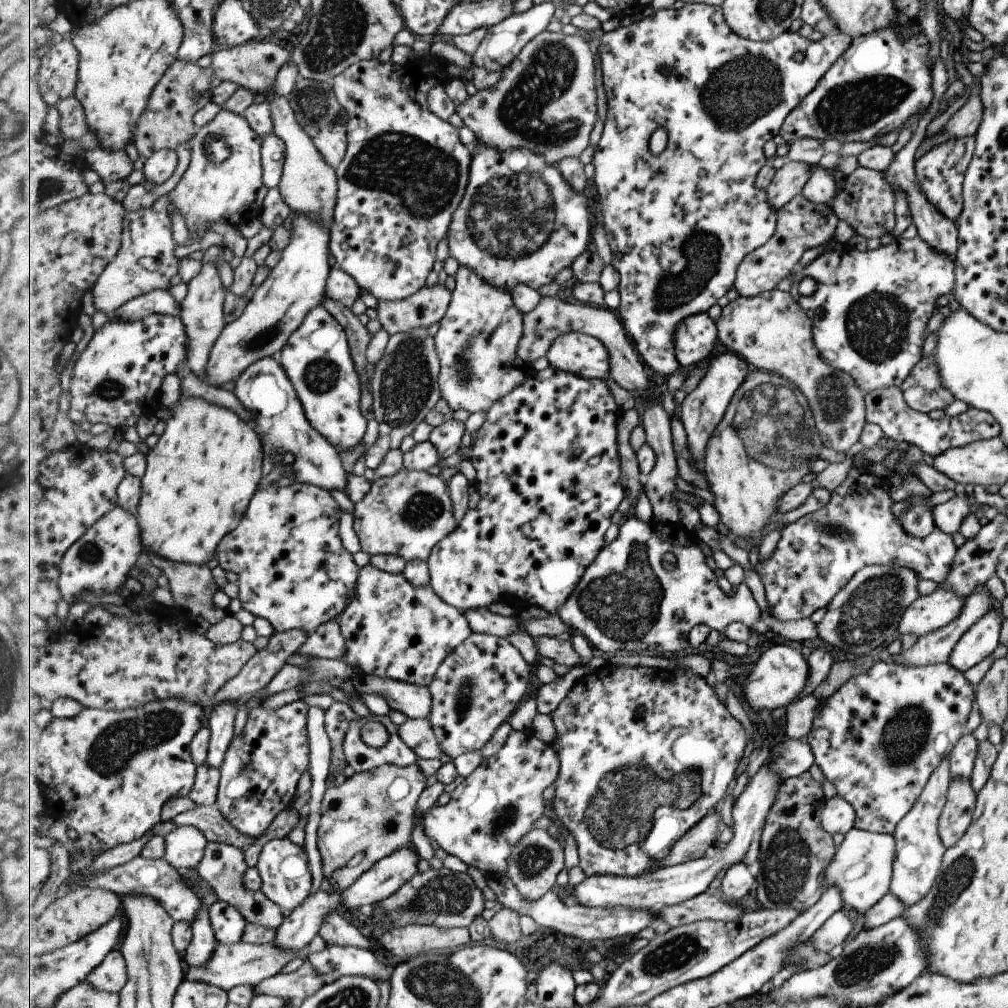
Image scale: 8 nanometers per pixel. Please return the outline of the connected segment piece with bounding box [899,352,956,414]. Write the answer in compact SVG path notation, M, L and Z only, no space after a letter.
M933 352L915 363L899 387L905 404L920 413L945 410L956 399L940 381Z

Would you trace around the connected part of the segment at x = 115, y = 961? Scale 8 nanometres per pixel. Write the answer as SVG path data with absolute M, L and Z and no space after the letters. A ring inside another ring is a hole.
M119 948L113 949L105 961L87 977L95 988L110 993L120 993L128 981L128 966Z

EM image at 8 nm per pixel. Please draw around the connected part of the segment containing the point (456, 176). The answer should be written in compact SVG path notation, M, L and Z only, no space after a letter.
M379 58L358 62L350 66L343 74L332 79L331 84L338 101L348 112L347 124L350 139L346 157L336 170L338 174L338 201L334 210L334 223L331 230L331 254L336 260L336 266L351 274L362 290L370 293L377 301L409 298L427 284L427 278L433 270L433 264L438 259L439 243L450 232L455 211L466 196L467 187L470 185L471 165L474 160L473 150L462 141L458 128L430 110L427 94L419 86L405 82L405 78L401 74L401 65L397 65L395 62L389 60L383 63Z

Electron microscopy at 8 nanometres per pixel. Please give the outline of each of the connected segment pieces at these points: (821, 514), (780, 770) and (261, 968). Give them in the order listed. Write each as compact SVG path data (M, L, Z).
M851 466L845 479L830 492L828 502L812 513L786 524L771 556L758 562L755 572L765 588L768 612L778 620L807 618L817 608L823 608L848 584L851 576L867 565L897 565L912 570L919 579L941 582L948 573L956 547L951 536L934 528L926 537L909 536L889 508L894 503L889 496L887 478L876 476L866 469Z
M784 738L771 749L768 762L770 769L784 781L809 770L809 766L814 762L814 756L805 741Z
M241 940L232 945L219 944L216 952L212 954L207 964L201 965L200 967L188 967L184 981L213 983L226 991L230 991L239 985L251 985L255 988L261 981L278 975L283 970L283 966L297 956L304 955L284 951L273 943L256 945Z

